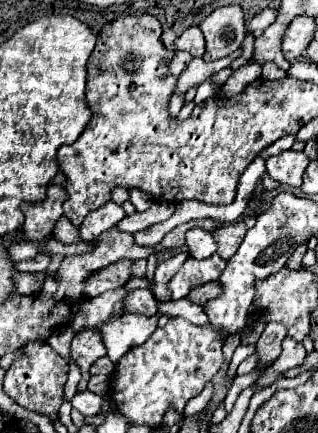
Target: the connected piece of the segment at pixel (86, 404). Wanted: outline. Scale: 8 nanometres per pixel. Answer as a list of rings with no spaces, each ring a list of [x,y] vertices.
[[[89,390],[75,394],[75,398],[71,400],[71,406],[77,408],[83,416],[95,416],[100,412],[103,399]]]

